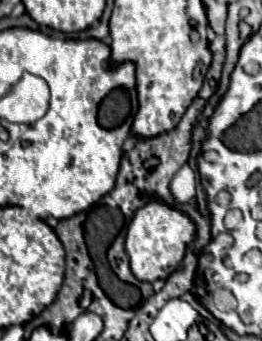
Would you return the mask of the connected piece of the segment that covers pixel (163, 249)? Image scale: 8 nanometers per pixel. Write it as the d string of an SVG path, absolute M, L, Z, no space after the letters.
M150 201L148 205L140 207L126 233L126 253L130 257L130 269L136 279L140 281L156 281L156 279L168 279L170 273L176 271L176 267L182 263L188 243L196 237L196 225L194 221L174 207L162 203L162 201Z

